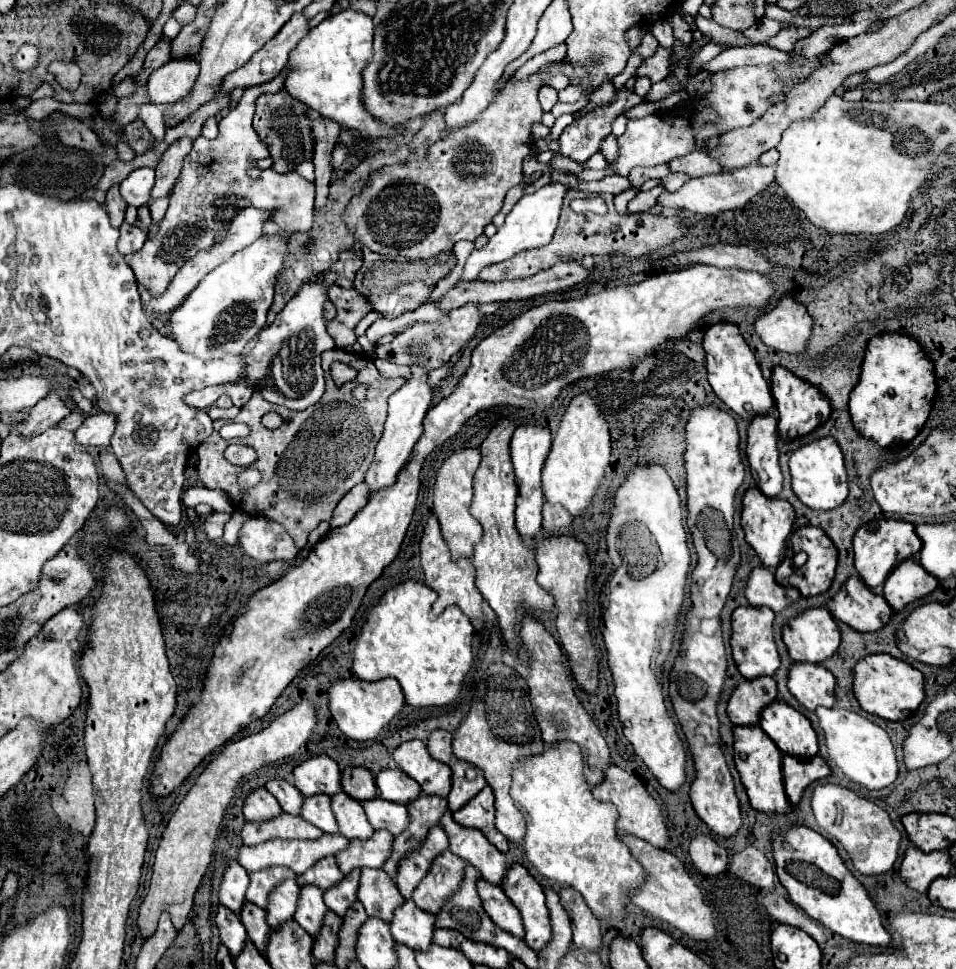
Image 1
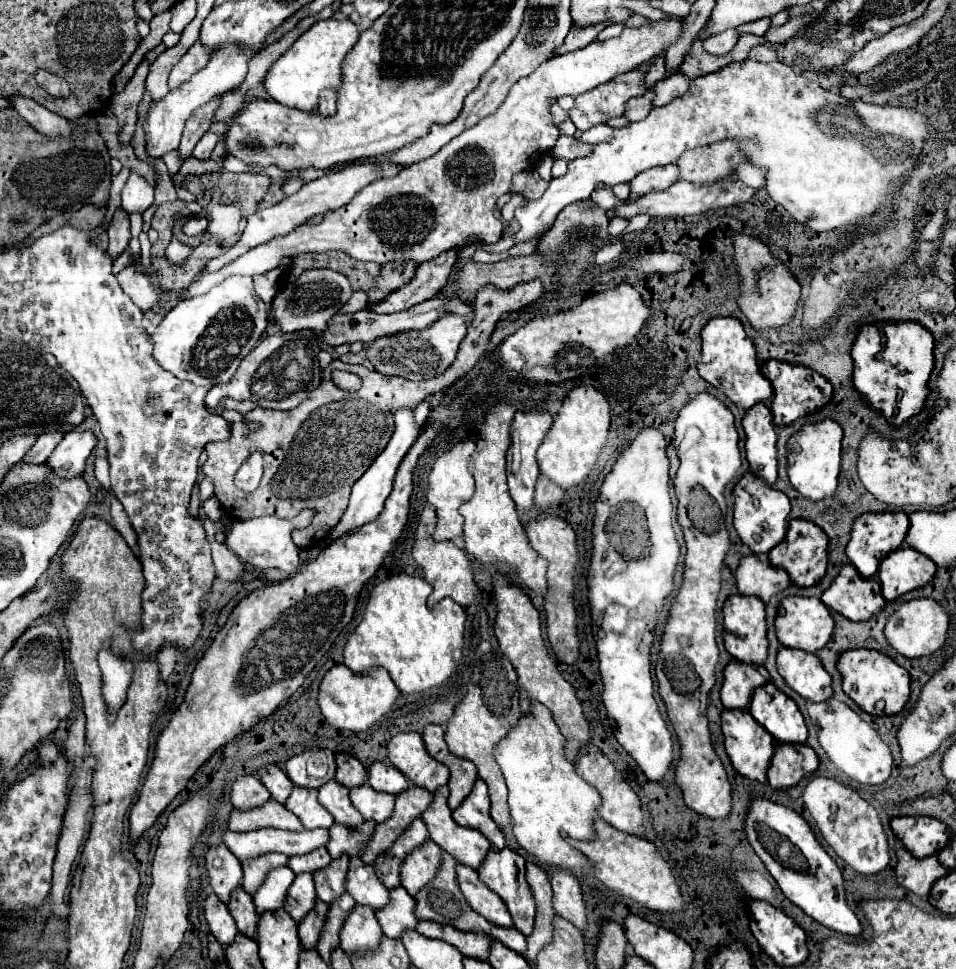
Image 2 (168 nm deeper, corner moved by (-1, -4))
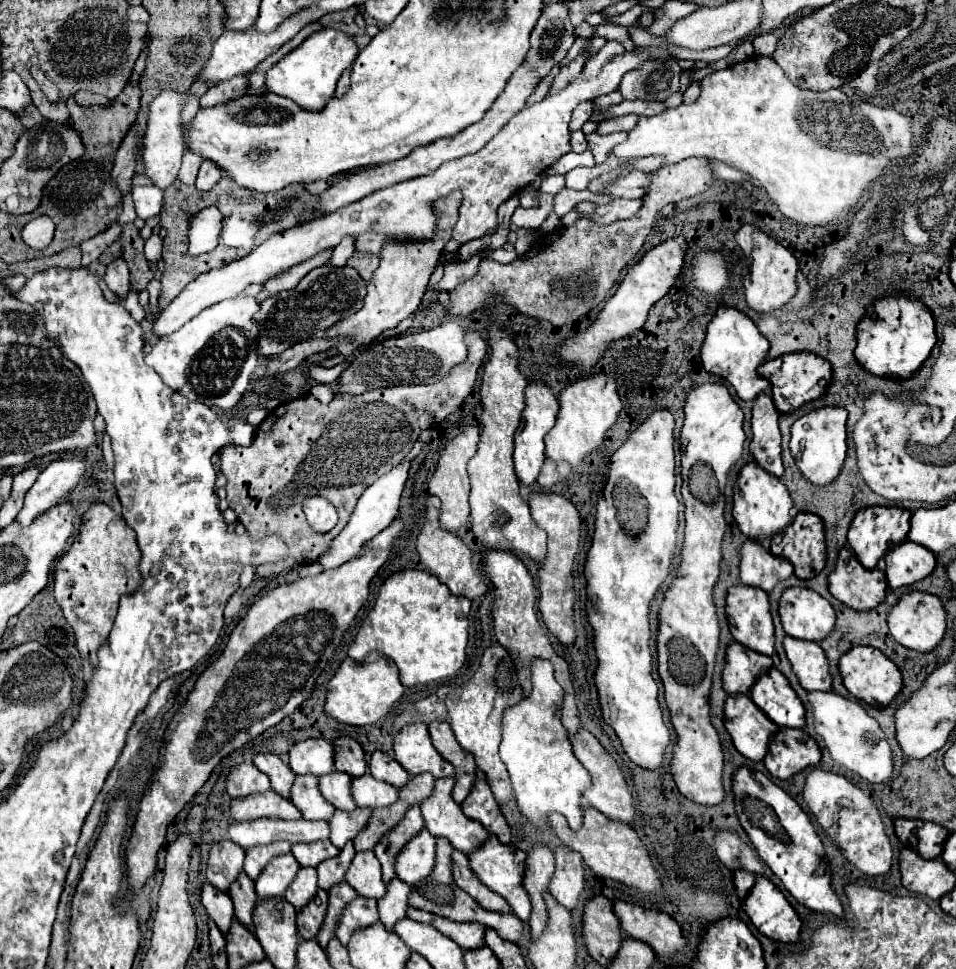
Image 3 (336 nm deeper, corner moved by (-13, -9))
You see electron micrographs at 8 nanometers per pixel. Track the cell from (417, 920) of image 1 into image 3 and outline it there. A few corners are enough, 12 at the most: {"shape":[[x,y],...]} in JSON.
{"shape":[[399,878],[387,884],[377,900],[379,918],[387,930],[405,916],[411,888]]}

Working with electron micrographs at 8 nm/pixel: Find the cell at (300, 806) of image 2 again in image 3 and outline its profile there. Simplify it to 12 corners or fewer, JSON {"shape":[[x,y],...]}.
{"shape":[[313,774],[293,780],[289,800],[307,820],[329,820],[335,808]]}

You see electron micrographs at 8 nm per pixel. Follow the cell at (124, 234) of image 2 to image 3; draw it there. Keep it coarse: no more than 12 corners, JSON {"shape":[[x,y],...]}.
{"shape":[[123,260],[107,266],[105,282],[125,300],[129,294],[129,270]]}

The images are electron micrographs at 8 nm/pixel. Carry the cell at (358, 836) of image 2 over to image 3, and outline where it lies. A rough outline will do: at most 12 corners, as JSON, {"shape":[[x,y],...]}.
{"shape":[[335,810],[329,840],[343,848],[367,826],[371,810]]}

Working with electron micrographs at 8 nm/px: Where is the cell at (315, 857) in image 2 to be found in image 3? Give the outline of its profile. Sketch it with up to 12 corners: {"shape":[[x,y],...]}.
{"shape":[[331,840],[293,844],[291,852],[301,866],[339,854]]}

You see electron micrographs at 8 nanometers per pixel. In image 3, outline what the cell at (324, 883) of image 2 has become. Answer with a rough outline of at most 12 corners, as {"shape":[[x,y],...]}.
{"shape":[[353,842],[321,862],[317,870],[319,888],[329,890],[345,880],[347,866],[355,856]]}

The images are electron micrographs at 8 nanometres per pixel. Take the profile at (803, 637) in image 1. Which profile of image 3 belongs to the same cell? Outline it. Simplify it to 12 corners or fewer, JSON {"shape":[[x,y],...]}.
{"shape":[[791,586],[779,616],[793,638],[821,642],[833,606],[811,588]]}

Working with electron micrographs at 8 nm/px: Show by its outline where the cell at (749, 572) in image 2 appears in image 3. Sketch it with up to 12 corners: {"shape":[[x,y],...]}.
{"shape":[[761,542],[741,546],[743,584],[771,592],[793,574],[785,558],[773,556]]}

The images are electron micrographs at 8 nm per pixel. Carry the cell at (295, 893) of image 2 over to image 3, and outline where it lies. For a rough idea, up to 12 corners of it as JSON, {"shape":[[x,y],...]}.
{"shape":[[311,866],[285,890],[287,902],[299,910],[315,896],[317,872]]}

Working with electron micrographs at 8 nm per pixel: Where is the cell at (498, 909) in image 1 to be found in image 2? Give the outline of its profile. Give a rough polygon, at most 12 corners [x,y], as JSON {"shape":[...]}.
{"shape":[[457,865],[465,899],[493,925],[513,927],[511,913],[475,869]]}

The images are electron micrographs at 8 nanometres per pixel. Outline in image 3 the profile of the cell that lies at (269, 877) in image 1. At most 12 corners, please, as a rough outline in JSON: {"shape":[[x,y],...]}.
{"shape":[[271,842],[245,850],[243,870],[257,878],[263,866],[291,850],[289,842]]}

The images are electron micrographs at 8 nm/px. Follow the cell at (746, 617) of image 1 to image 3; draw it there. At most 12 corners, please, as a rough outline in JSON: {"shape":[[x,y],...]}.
{"shape":[[735,584],[725,610],[737,642],[773,654],[765,590]]}

